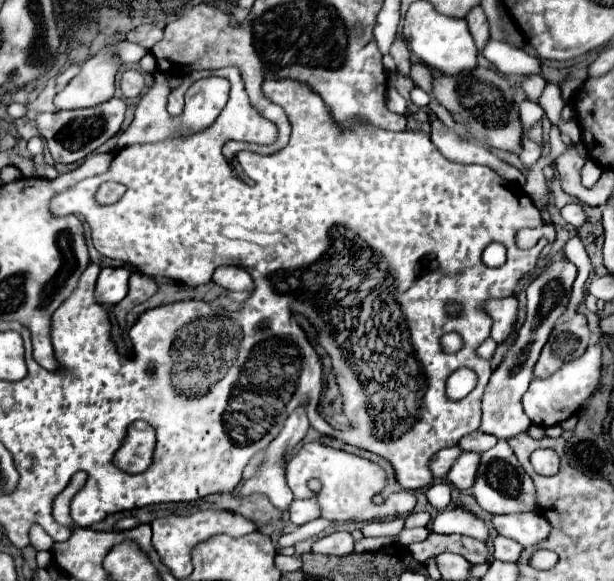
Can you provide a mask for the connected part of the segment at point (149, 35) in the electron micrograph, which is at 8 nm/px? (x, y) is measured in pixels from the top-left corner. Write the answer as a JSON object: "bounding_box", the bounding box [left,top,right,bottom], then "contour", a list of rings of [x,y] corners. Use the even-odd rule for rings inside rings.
{"bounding_box":[128,25,162,49],"contour":[[[140,25],[128,33],[128,41],[152,49],[162,39],[162,27],[158,25]]]}

